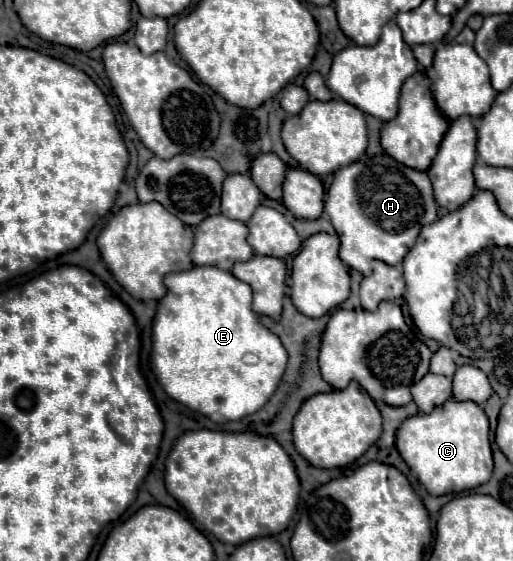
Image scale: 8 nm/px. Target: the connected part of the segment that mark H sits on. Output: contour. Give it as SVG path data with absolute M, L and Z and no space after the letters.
M364 155L352 165L338 169L334 173L332 187L328 189L324 211L330 215L330 221L340 237L340 259L348 267L360 271L362 275L372 273L372 261L376 259L388 265L398 265L416 243L422 223L432 223L438 217L438 205L432 197L432 185L428 175L416 169L408 169L406 165L400 165L388 155L376 155L376 157Z

